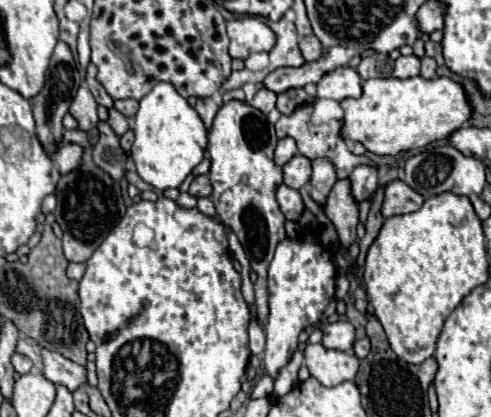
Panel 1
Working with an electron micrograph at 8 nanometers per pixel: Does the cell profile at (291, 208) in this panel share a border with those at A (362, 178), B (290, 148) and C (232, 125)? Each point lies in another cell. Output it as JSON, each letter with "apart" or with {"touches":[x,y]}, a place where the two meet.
{"A":"apart","B":"apart","C":{"touches":[278,203]}}

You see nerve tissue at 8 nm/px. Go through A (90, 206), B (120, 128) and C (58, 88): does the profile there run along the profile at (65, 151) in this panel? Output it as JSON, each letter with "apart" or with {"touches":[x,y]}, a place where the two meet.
{"A":{"touches":[77,166]},"B":"apart","C":{"touches":[56,148]}}

